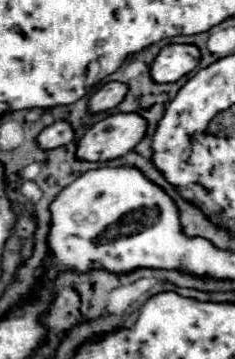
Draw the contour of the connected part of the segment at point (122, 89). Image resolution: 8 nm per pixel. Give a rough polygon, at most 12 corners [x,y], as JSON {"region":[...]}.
{"region":[[106,83],[90,99],[90,111],[116,107],[126,97],[126,83]]}

